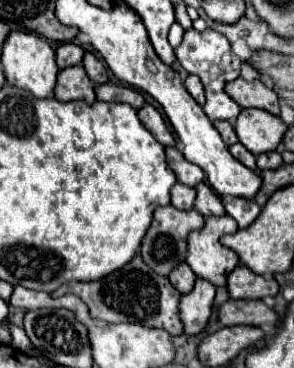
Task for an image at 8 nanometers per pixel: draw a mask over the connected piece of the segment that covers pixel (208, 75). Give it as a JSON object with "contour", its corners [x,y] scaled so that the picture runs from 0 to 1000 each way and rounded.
{"contour":[[[643,76],[622,92],[622,114],[595,130],[595,152],[602,152],[609,174],[643,201],[663,201],[663,207],[684,212],[684,223],[697,234],[697,261],[704,261],[704,272],[690,283],[690,304],[718,321],[718,332],[731,332],[731,326],[779,326],[793,337],[806,310],[820,304],[820,293],[806,288],[799,272],[786,272],[772,261],[765,228],[799,217],[799,212],[813,212],[813,190],[820,190],[827,163],[786,136],[779,109],[759,92],[745,92],[745,87],[718,82],[718,76],[704,76],[690,87],[670,87],[670,82]]]}

